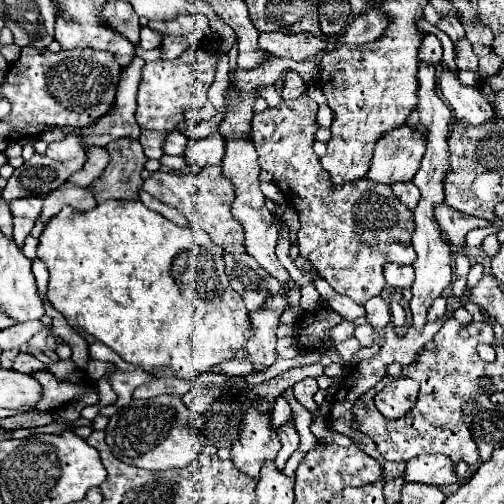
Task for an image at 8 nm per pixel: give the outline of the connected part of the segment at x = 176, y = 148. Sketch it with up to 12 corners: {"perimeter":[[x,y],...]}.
{"perimeter":[[179,130],[167,134],[163,152],[183,156],[187,134]]}

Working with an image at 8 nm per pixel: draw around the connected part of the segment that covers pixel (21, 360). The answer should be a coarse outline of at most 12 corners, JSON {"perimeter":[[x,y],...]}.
{"perimeter":[[19,354],[13,370],[29,374],[31,370],[43,370],[35,356]]}

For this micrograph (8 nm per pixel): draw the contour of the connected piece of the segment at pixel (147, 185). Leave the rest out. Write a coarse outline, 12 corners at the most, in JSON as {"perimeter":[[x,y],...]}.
{"perimeter":[[219,166],[143,182],[225,252],[243,254]]}

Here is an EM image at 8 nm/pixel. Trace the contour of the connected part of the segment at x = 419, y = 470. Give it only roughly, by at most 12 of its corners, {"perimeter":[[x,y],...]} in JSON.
{"perimeter":[[421,454],[407,462],[403,480],[429,486],[457,482],[445,456]]}

